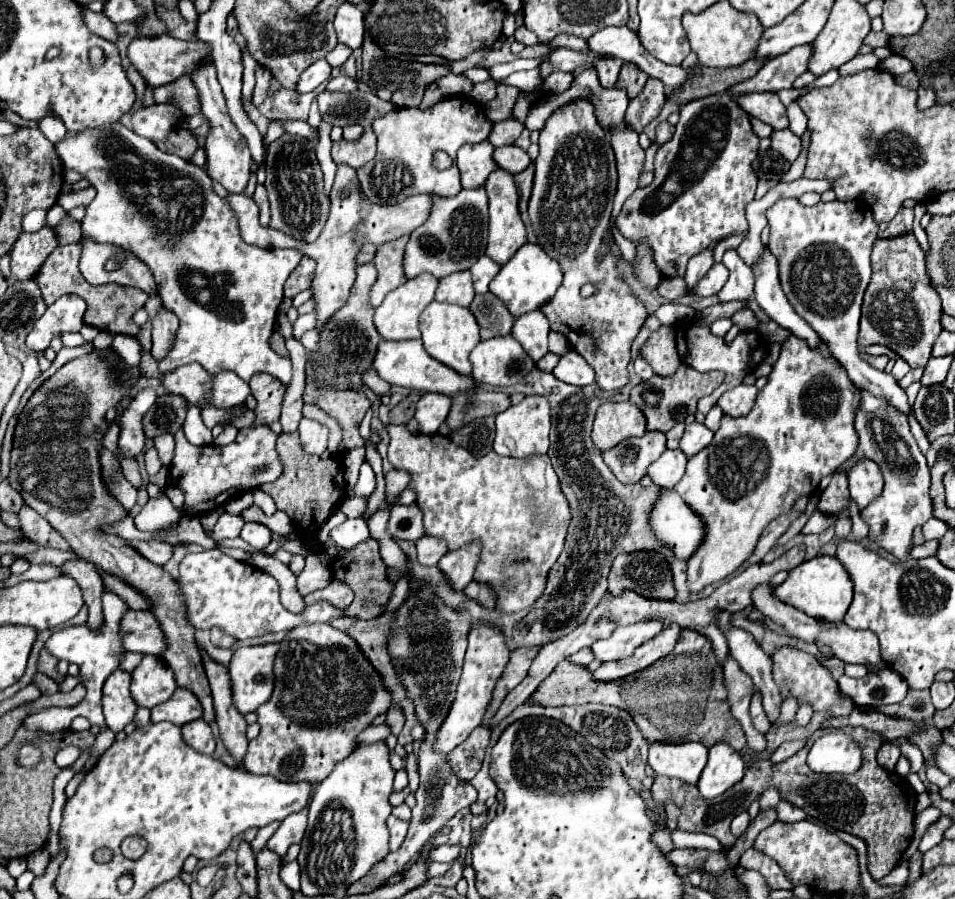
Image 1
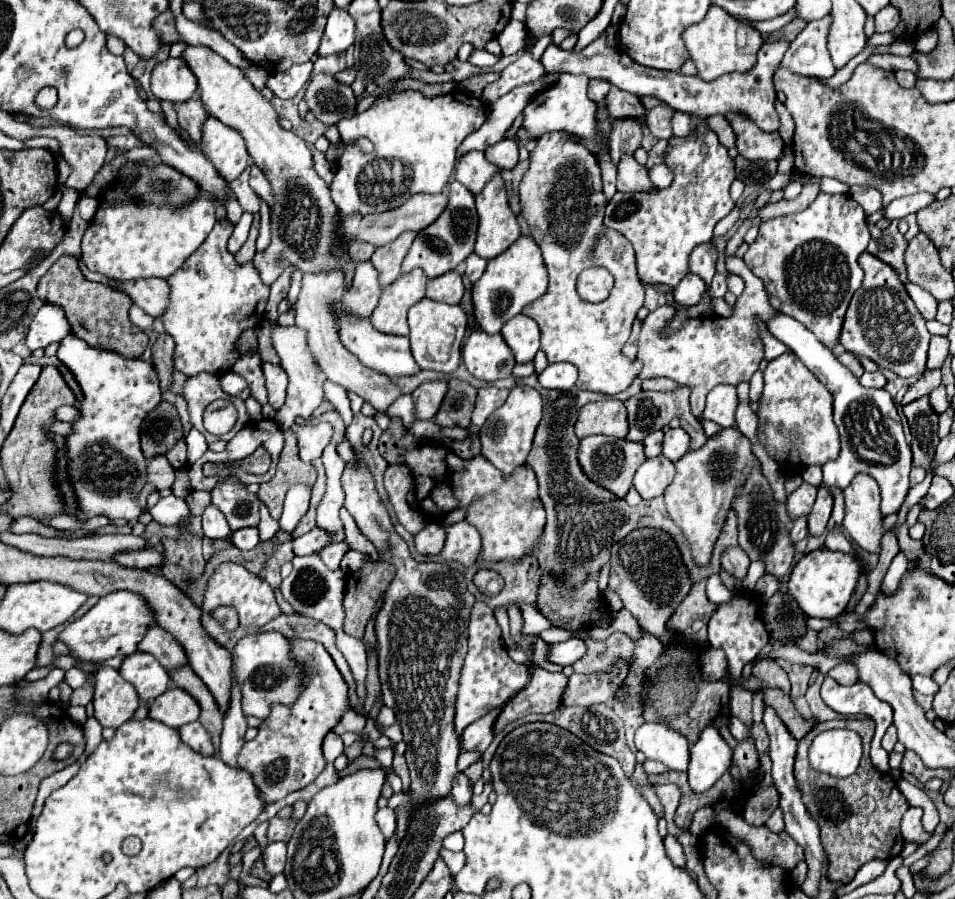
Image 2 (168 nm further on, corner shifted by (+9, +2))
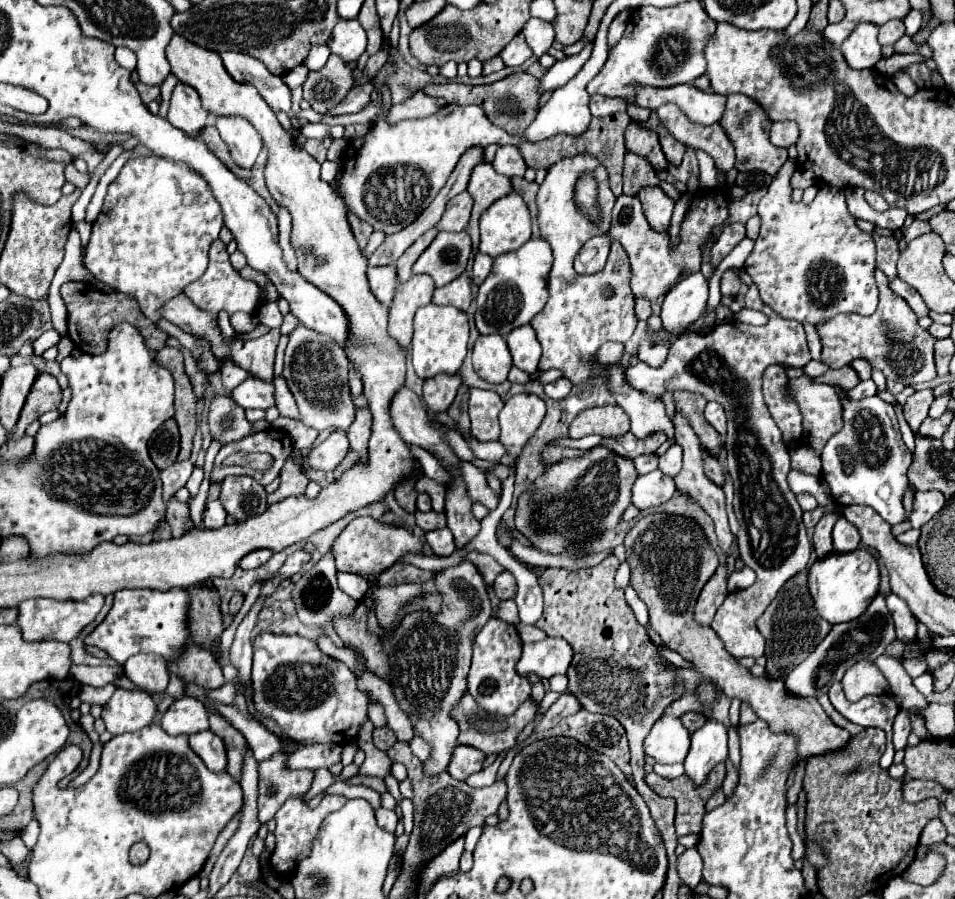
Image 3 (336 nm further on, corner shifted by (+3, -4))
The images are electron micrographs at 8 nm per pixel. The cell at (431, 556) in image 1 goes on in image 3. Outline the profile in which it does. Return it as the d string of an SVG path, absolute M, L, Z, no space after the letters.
M449 528L427 532L425 540L431 546L433 554L437 554L437 556L451 556L455 552L455 542L453 542L453 536L451 536Z

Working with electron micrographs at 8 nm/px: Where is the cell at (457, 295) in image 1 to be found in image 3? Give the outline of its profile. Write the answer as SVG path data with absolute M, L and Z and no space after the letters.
M461 274L447 286L435 288L433 302L439 306L455 306L459 310L467 310L471 304L471 288L469 288L469 276Z

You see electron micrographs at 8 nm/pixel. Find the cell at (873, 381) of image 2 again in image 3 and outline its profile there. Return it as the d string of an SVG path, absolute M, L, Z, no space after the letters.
M865 380L865 382L859 382L855 388L851 388L851 396L853 398L863 398L863 396L871 396L877 392L877 386L873 380Z

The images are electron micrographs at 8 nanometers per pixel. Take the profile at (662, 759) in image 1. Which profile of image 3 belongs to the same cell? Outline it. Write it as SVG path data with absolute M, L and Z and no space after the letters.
M663 716L653 724L643 748L659 764L681 764L689 752L689 730L677 716Z

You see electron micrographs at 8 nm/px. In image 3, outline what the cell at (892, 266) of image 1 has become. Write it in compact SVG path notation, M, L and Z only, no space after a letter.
M875 270L875 280L879 288L879 306L871 316L843 314L835 316L827 324L819 324L819 336L823 342L823 362L831 368L851 364L857 358L865 358L873 368L881 370L887 380L901 384L919 384L933 380L935 362L933 362L933 344L935 338L919 326L917 314L909 304L889 288L889 280L881 270Z

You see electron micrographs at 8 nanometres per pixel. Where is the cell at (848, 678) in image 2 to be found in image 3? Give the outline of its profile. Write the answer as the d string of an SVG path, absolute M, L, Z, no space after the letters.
M859 662L851 666L845 672L841 684L847 700L851 702L857 702L869 694L883 694L887 690L885 676L871 662Z

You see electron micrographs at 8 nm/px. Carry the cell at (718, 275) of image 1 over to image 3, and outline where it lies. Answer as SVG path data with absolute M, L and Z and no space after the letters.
M701 272L681 280L663 302L661 320L667 330L681 332L695 322L707 306L707 280Z

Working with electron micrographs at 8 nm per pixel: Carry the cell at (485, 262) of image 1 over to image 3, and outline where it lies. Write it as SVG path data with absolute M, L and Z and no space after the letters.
M477 254L473 260L473 268L471 268L471 276L475 284L483 284L483 280L489 276L493 266L493 258L485 256L485 254Z

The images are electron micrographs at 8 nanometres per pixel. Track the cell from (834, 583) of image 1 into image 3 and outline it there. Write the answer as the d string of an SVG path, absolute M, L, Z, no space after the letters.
M857 548L845 554L833 552L827 558L819 558L809 568L807 586L815 610L819 612L819 616L829 620L829 624L855 620L859 612L865 612L867 604L871 604L871 600L879 590L879 566L877 560L865 548Z

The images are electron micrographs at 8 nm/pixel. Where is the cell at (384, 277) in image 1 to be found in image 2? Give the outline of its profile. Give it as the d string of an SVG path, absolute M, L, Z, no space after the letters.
M405 232L395 242L379 246L375 250L375 254L371 258L371 264L377 268L379 282L381 282L383 288L399 278L399 274L401 274L401 262L405 258L405 254L409 252L409 246L413 244L415 236L417 234L413 234L413 232Z

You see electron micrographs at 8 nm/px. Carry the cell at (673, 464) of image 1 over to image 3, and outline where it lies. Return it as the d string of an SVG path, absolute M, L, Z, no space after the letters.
M653 470L645 476L639 476L633 484L633 504L639 510L655 508L665 504L677 492L675 480L661 470Z

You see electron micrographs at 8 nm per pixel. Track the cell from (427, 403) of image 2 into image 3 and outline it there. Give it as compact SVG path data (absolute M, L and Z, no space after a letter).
M457 374L455 376L435 376L435 378L425 380L423 402L427 404L427 410L433 414L445 412L451 406L459 386L461 386L461 378Z

